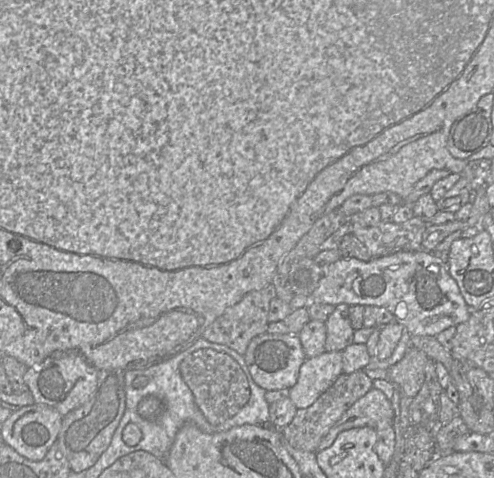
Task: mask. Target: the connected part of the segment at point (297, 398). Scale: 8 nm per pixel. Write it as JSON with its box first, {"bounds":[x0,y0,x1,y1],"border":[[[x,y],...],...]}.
{"bounds":[289,352,343,409],"border":[[[324,352],[306,358],[296,384],[289,389],[289,399],[297,409],[312,405],[343,373],[342,352]]]}

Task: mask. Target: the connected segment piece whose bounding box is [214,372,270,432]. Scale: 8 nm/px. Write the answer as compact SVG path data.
M246 372L245 376L250 387L249 401L240 409L236 415L229 418L222 424L214 426L216 428L216 432L227 431L233 427L244 424L269 425L270 404L265 399L266 390L255 383L250 372Z

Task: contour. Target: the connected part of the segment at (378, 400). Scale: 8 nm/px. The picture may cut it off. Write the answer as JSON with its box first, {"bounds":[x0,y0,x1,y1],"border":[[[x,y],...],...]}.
{"bounds":[317,387,394,451],"border":[[[373,387],[358,399],[330,428],[320,441],[317,451],[331,446],[342,431],[365,426],[382,430],[393,425],[393,421],[394,410],[391,401],[381,390]]]}

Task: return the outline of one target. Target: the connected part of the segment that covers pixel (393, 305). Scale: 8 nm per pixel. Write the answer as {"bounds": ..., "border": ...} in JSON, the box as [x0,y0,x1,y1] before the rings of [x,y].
{"bounds":[311,251,473,337],"border":[[[400,251],[361,261],[341,258],[322,269],[322,277],[311,295],[312,302],[384,307],[410,335],[435,337],[451,326],[466,322],[473,312],[460,293],[445,263],[432,251]]]}

